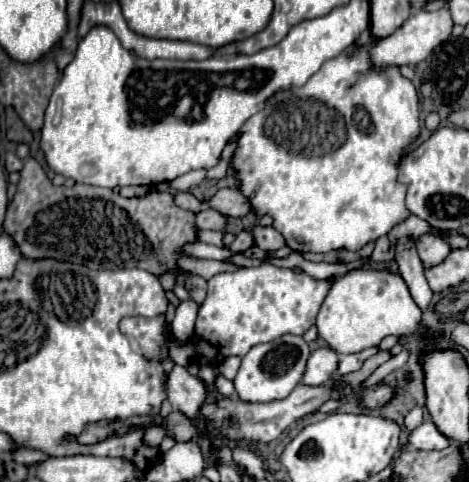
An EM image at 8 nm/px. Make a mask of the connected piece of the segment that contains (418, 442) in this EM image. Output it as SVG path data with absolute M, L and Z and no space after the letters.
M424 422L412 430L408 444L418 450L444 450L450 446L450 438L444 436L434 422Z

